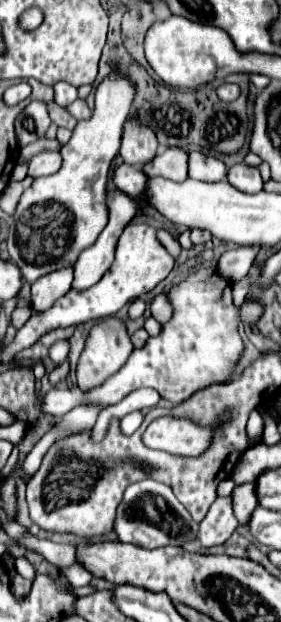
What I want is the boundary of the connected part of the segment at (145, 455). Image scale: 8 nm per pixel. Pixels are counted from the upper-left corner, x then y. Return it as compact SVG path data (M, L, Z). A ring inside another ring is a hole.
M198 391L188 401L184 401L182 405L176 405L172 409L152 407L146 413L140 429L130 437L122 435L118 419L112 419L108 425L108 431L100 443L92 441L90 431L82 431L78 435L58 439L50 447L48 455L44 455L42 465L36 471L36 475L32 475L32 479L26 484L26 501L30 507L32 521L38 527L54 531L54 533L74 533L82 539L100 537L112 529L112 523L116 519L116 507L122 501L124 489L130 483L150 477L150 479L156 479L156 481L162 481L164 485L168 485L176 493L178 501L188 509L192 519L196 519L196 523L200 523L216 499L216 489L220 483L220 481L216 481L218 473L222 469L228 471L228 467L224 467L228 457L232 453L238 453L242 457L244 451L254 445L248 443L248 435L242 435L242 429L240 429L240 435L216 435L210 449L204 455L200 455L198 459L174 457L164 451L152 451L152 449L144 447L142 433L154 419L158 419L162 415L198 419L198 415L204 415L204 391Z

